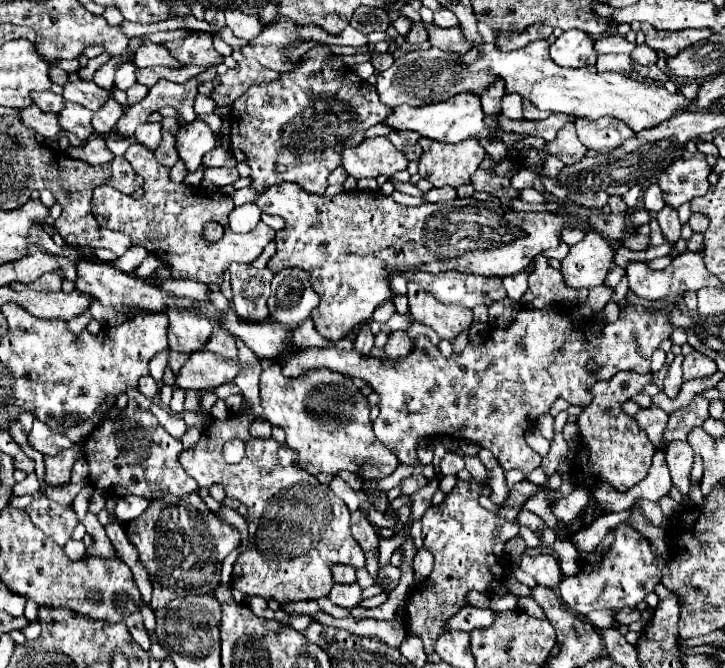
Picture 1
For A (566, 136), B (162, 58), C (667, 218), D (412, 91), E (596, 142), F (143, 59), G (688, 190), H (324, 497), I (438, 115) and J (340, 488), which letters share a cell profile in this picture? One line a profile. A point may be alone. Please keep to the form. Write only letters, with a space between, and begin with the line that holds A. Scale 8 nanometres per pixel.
A
B F
C
D
E
G
H
I
J

